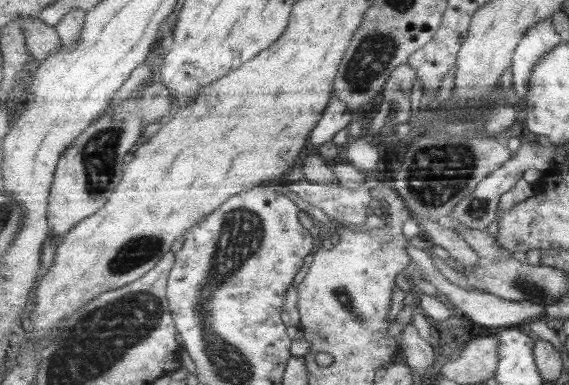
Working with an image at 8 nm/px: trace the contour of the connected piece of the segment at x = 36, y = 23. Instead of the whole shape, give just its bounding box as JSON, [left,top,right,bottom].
[20,16,62,61]

